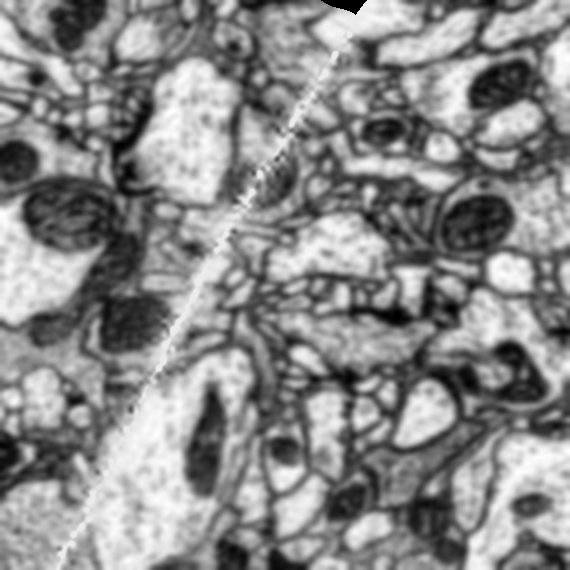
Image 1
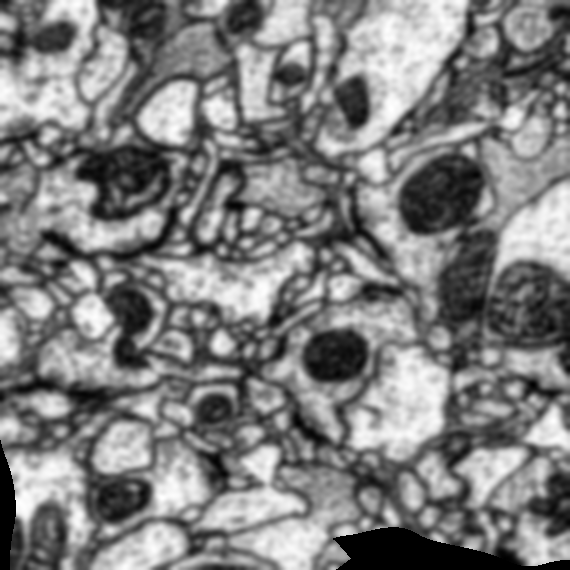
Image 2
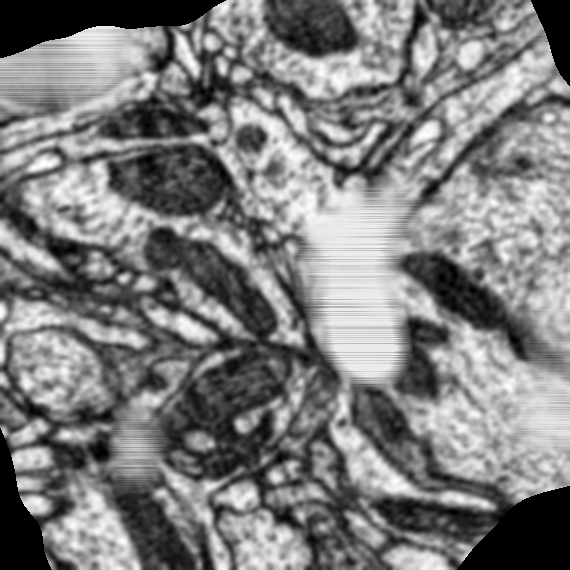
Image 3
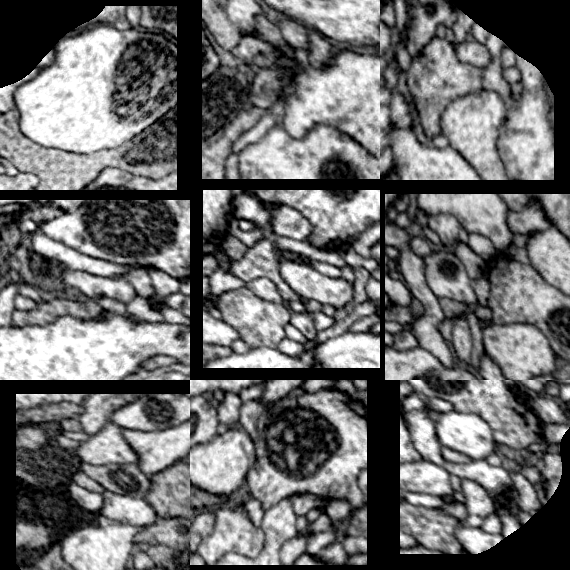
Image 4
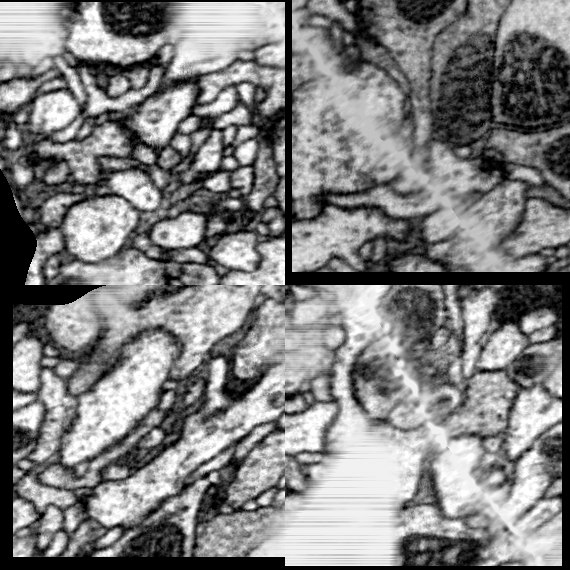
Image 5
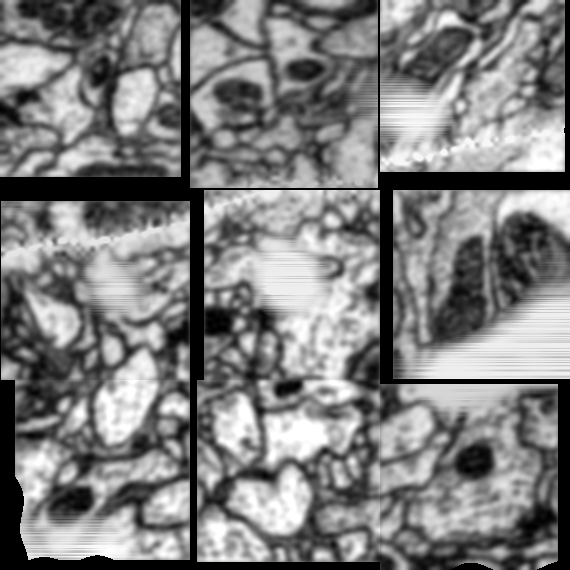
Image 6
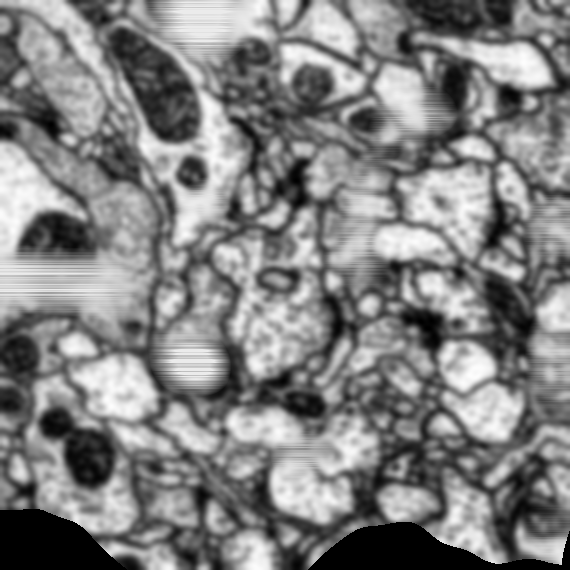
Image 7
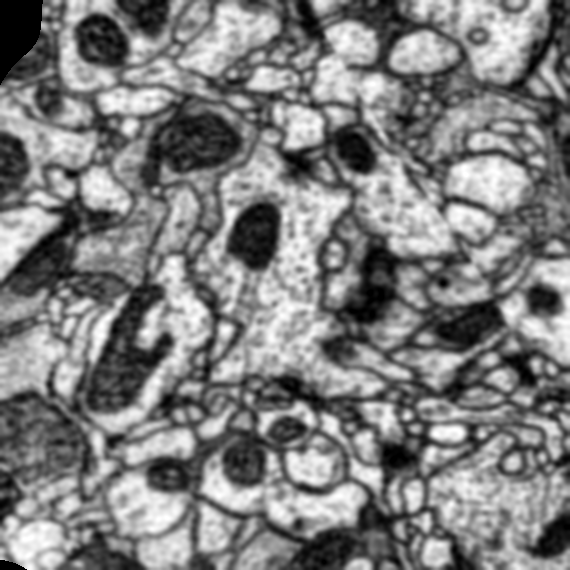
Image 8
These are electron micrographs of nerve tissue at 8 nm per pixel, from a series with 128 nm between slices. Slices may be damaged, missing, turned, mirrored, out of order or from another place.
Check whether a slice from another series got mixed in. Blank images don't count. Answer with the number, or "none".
3

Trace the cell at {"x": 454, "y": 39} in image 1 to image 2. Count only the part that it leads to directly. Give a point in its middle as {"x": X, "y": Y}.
{"x": 233, "y": 511}

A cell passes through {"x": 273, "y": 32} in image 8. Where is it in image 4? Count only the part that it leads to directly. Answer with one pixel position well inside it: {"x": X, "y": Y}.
{"x": 473, "y": 51}

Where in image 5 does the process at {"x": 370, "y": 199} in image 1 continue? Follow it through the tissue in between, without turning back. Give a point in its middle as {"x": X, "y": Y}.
{"x": 220, "y": 183}

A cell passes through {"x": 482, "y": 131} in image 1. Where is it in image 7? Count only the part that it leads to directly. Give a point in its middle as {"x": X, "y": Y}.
{"x": 491, "y": 414}

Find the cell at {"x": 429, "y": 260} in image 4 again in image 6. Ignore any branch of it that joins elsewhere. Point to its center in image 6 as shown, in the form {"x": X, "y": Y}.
{"x": 173, "y": 404}

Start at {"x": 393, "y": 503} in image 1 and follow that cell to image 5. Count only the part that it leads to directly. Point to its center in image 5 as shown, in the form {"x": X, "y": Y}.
{"x": 489, "y": 395}

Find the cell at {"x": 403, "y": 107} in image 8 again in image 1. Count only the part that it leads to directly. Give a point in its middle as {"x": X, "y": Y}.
{"x": 355, "y": 97}

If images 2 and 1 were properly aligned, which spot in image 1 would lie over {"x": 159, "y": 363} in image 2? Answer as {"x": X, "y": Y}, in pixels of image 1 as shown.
{"x": 433, "y": 180}

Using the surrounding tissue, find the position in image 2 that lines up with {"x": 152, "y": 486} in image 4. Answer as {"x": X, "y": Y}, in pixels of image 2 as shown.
{"x": 237, "y": 21}

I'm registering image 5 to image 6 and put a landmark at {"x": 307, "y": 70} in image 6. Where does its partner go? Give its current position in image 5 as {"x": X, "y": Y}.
{"x": 77, "y": 412}

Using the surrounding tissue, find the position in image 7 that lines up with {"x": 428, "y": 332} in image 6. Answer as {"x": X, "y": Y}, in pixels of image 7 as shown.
{"x": 159, "y": 336}

